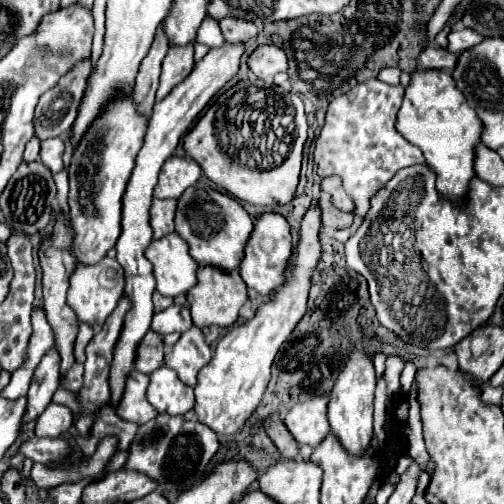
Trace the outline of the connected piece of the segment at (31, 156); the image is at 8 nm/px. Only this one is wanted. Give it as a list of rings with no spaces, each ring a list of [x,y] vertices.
[[[34,136],[26,144],[23,159],[25,162],[29,163],[36,161],[39,157],[40,152],[40,140]]]

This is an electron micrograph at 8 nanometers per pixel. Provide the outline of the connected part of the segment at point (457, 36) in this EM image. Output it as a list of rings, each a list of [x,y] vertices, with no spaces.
[[[464,28],[464,30],[452,30],[448,34],[448,42],[450,42],[450,52],[454,54],[462,54],[464,50],[470,50],[472,46],[480,44],[484,40],[484,36],[480,36],[478,32],[472,32],[470,28]]]

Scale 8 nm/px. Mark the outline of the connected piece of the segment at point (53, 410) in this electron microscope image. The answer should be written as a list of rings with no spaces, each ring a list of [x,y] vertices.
[[[50,402],[44,414],[36,420],[34,434],[36,436],[60,436],[72,424],[72,412],[66,406]]]

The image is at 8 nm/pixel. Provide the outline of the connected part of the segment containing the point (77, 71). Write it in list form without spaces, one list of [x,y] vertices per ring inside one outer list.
[[[90,58],[76,62],[74,68],[66,72],[56,86],[52,86],[40,96],[34,116],[36,136],[40,140],[64,136],[68,132],[76,118],[76,110],[82,100],[90,70],[92,70]]]

